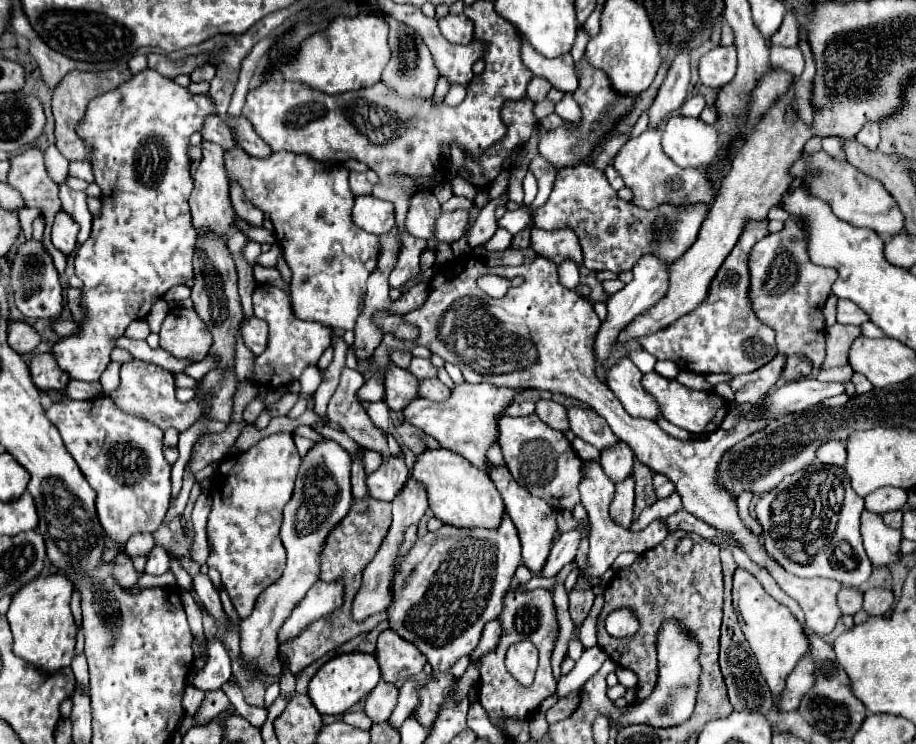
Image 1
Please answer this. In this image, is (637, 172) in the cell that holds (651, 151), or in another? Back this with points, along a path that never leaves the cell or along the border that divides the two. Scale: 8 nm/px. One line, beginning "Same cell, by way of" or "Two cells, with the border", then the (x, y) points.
Same cell, by way of (650, 161)

